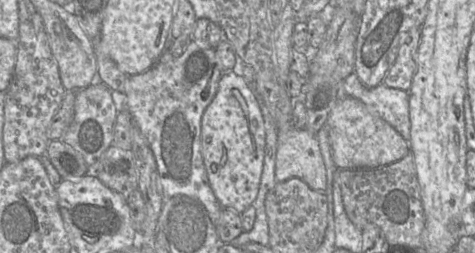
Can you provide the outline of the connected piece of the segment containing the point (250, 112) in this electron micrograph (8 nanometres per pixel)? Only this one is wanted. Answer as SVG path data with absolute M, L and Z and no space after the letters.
M223 71L217 93L202 115L201 154L209 185L219 204L238 214L244 212L259 190L265 127L258 95L243 76L233 71Z

